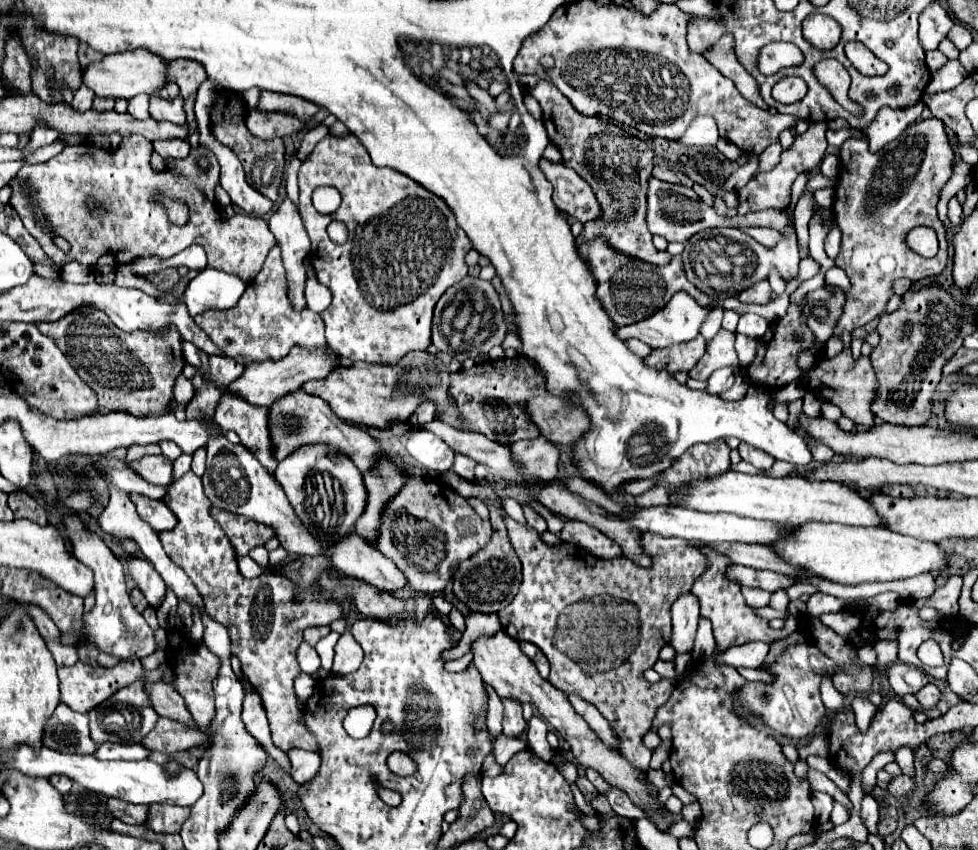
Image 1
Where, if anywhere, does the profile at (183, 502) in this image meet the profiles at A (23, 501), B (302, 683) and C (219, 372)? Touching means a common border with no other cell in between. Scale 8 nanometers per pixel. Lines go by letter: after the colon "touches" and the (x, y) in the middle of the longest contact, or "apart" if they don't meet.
A: apart
B: touches (292, 685)
C: apart

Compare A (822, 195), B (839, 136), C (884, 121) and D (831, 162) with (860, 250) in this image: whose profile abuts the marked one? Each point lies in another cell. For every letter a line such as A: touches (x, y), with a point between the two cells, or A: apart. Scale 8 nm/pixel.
A: touches (833, 197)
B: touches (844, 141)
C: touches (891, 140)
D: touches (839, 166)

